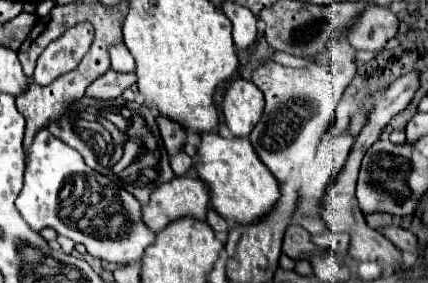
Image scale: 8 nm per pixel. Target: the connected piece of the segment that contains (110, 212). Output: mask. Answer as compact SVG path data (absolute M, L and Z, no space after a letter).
M46 127L36 131L28 147L24 187L16 199L16 207L34 231L52 227L58 235L86 245L90 255L118 265L140 261L144 249L156 237L140 221L140 203L128 191L92 171L76 149L56 139Z

